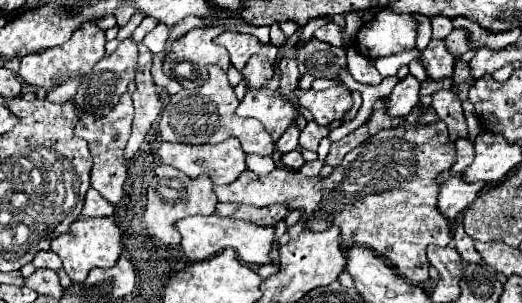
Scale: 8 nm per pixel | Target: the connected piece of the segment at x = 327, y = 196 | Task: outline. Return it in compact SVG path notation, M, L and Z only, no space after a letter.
M402 123L400 129L386 129L370 137L366 143L356 147L344 157L344 163L336 167L326 179L320 177L304 177L302 173L290 173L286 169L274 169L268 175L260 177L252 171L244 171L240 179L230 185L216 185L214 193L224 203L248 203L256 207L266 207L274 203L282 203L288 209L302 209L302 217L306 219L306 227L312 231L324 231L330 225L340 227L340 239L346 245L364 245L376 251L380 257L388 259L398 275L406 277L412 283L426 281L428 275L428 259L426 247L438 245L446 247L452 241L454 221L446 219L438 211L438 191L440 185L436 179L454 165L454 143L448 139L448 131L444 123L436 123L430 127L422 127L418 123Z

